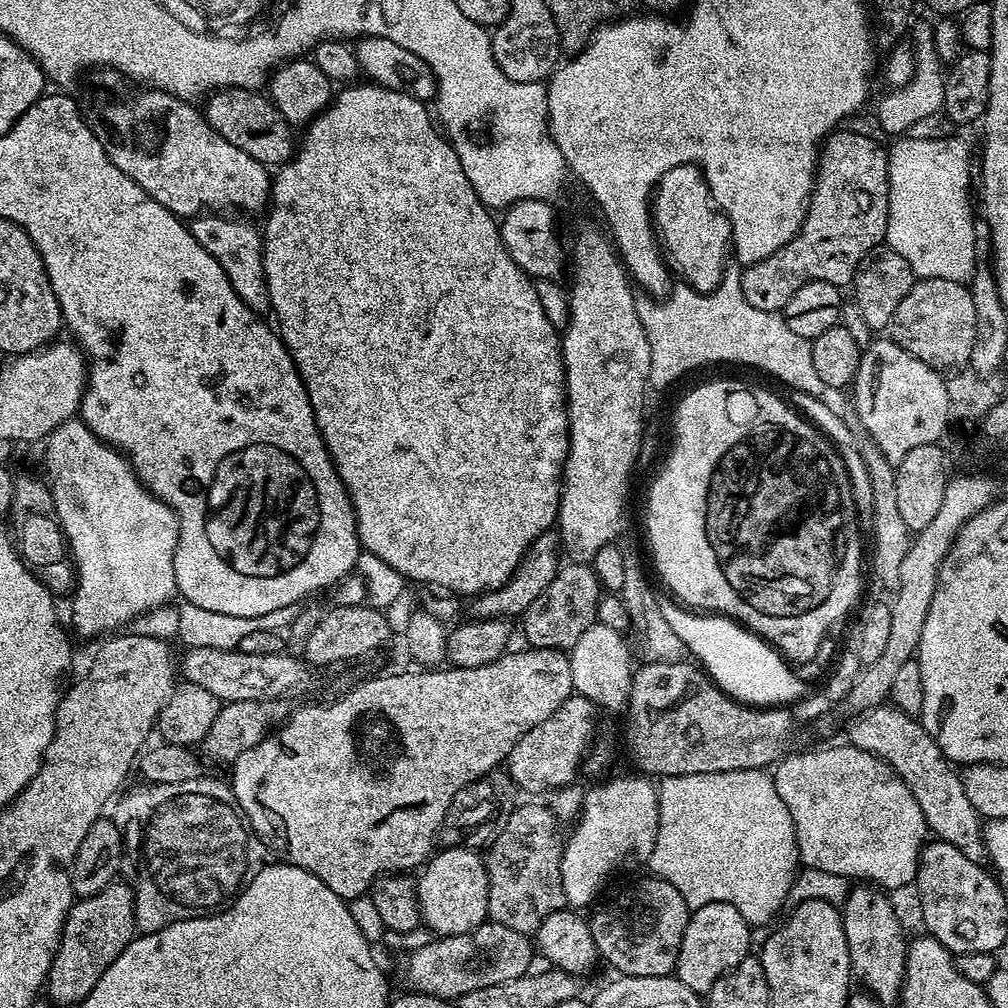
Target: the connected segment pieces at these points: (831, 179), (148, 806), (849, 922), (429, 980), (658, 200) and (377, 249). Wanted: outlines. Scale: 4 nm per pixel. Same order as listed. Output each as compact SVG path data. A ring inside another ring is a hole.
M848 126L833 130L822 140L818 152L818 163L814 168L814 183L806 200L806 211L799 222L798 234L793 236L777 251L775 256L749 264L738 277L738 283L744 289L744 299L754 305L767 305L768 296L780 288L780 276L792 276L795 272L809 272L812 278L828 278L848 260L848 255L856 248L860 235L871 224L879 225L882 213L888 204L888 160L885 149L880 149L864 132L851 132Z
M203 778L190 779L181 784L174 785L140 782L137 788L130 789L131 787L129 787L127 791L115 801L115 804L117 804L114 819L120 831L120 836L124 840L122 876L130 885L136 927L141 933L157 932L166 926L170 926L174 922L182 922L190 918L198 918L199 916L211 916L213 912L223 912L224 909L229 907L232 901L244 891L245 886L260 873L261 868L263 868L266 863L266 857L264 857L266 845L264 841L256 835L256 831L252 829L251 822L244 817L244 811L238 806L231 787L229 787L225 781L223 784L220 780L202 779Z
M861 883L861 888L847 889L842 901L842 915L846 930L846 946L850 950L852 971L857 981L862 980L881 1005L895 1005L904 987L904 967L908 957L909 941L904 940L904 928L887 900L885 893L871 883Z
M485 922L462 934L437 935L427 944L411 949L407 953L408 976L415 991L431 996L459 998L482 986L494 986L510 978L527 976L533 967L532 952L534 956L533 941L525 933L510 926Z
M676 164L657 177L652 217L671 271L678 272L696 291L712 292L722 278L720 270L731 243L732 227L716 208L701 169L693 164Z
M375 82L360 83L349 83L347 86L341 87L344 88L341 92L339 89L333 95L328 107L303 129L304 137L301 140L299 137L298 147L291 153L290 158L279 165L271 177L270 203L266 208L268 217L265 218L264 224L262 223L264 273L266 274L270 312L271 315L276 315L275 327L280 333L280 339L287 346L292 361L296 364L316 419L316 425L324 439L324 447L331 454L332 464L336 467L340 481L343 482L344 488L348 492L348 504L350 511L356 515L356 533L360 536L363 551L373 552L378 558L384 559L409 581L425 580L428 584L441 584L442 587L448 588L444 590L451 590L456 594L461 594L460 592L476 594L485 587L483 584L488 572L484 568L500 568L507 562L508 552L504 549L504 539L507 536L532 536L546 527L551 520L553 523L554 517L557 515L564 460L568 457L568 406L564 390L564 357L560 355L562 336L558 328L552 325L553 317L548 316L542 308L538 290L533 284L533 277L525 274L518 266L518 262L514 262L514 258L510 258L500 237L500 225L497 217L480 201L474 186L470 186L470 178L466 178L466 170L462 170L462 162L458 162L458 154L452 149L451 143L438 131L429 105L425 101L414 98L409 92L385 88L383 84Z

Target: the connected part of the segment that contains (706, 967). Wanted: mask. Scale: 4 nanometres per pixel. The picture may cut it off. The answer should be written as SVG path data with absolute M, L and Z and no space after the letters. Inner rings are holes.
M714 900L699 905L686 922L674 975L686 986L690 986L690 990L706 994L720 975L730 971L734 965L742 962L744 956L749 955L748 932L750 925L732 904Z

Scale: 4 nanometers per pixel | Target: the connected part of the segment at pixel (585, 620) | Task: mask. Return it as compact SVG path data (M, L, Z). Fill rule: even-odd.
M591 563L564 564L551 573L550 579L530 606L522 614L524 636L532 646L568 650L581 629L596 620L596 604L600 601L602 589Z

